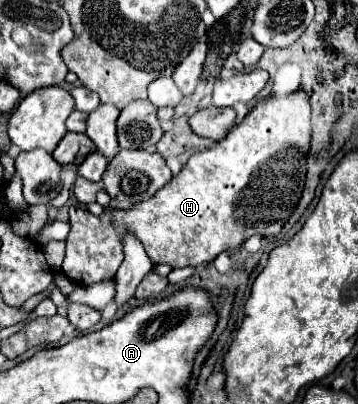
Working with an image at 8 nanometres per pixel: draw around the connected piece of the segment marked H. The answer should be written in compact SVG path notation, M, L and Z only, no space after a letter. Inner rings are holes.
M294 91L286 97L266 97L264 101L258 101L244 121L234 125L212 149L194 153L184 169L172 177L168 187L160 189L152 199L134 203L130 209L108 207L102 215L92 215L78 205L70 207L70 233L66 237L62 273L78 285L112 279L124 259L122 237L126 233L140 239L154 265L166 263L172 269L206 265L222 251L238 249L254 233L264 237L278 235L302 195L310 133L310 101L304 91Z

